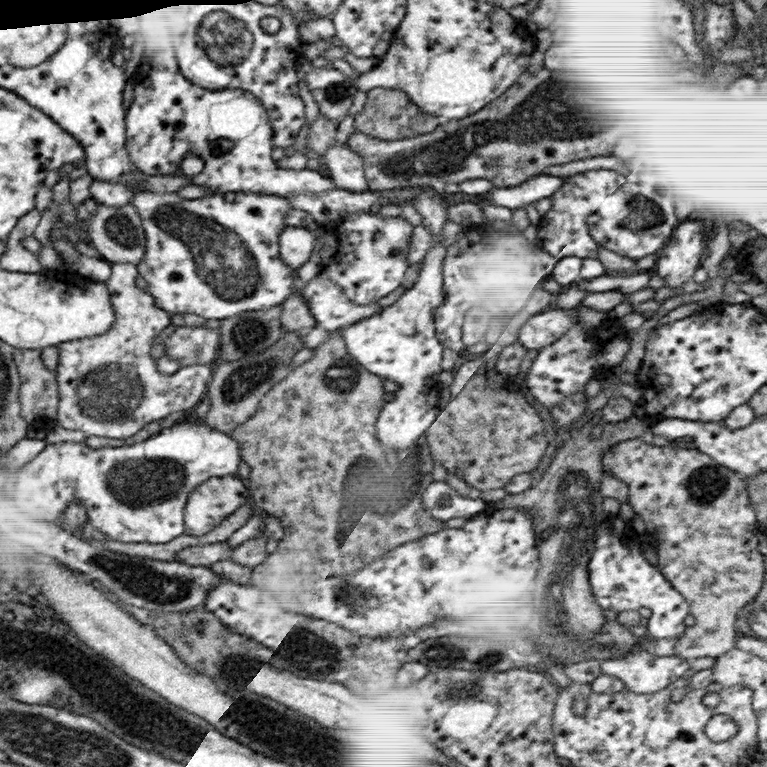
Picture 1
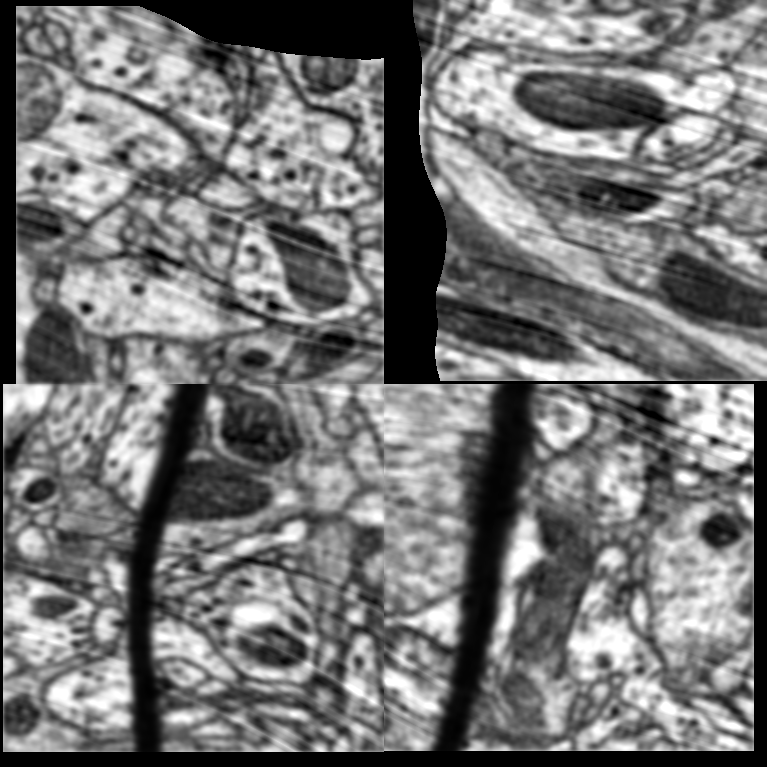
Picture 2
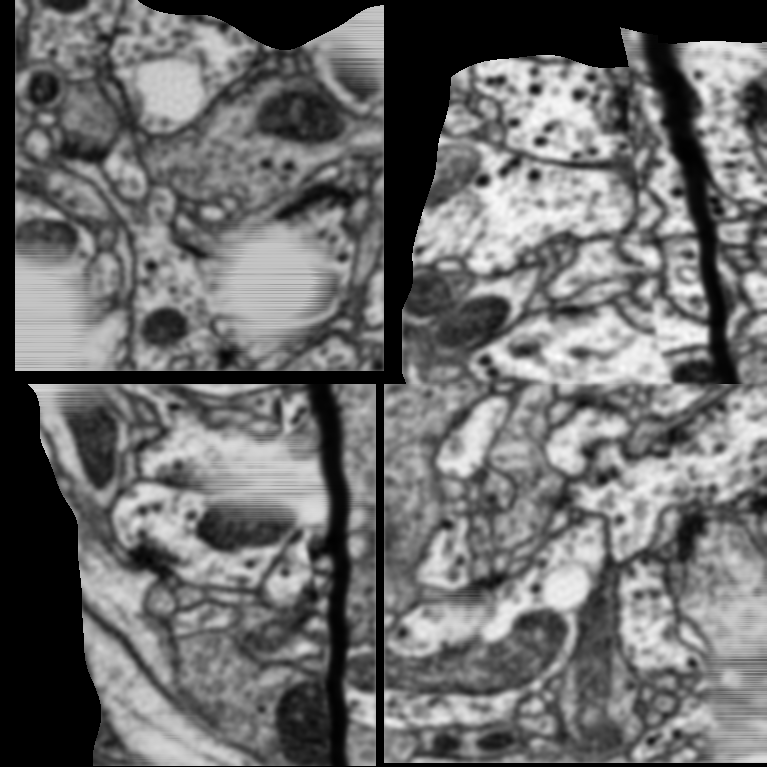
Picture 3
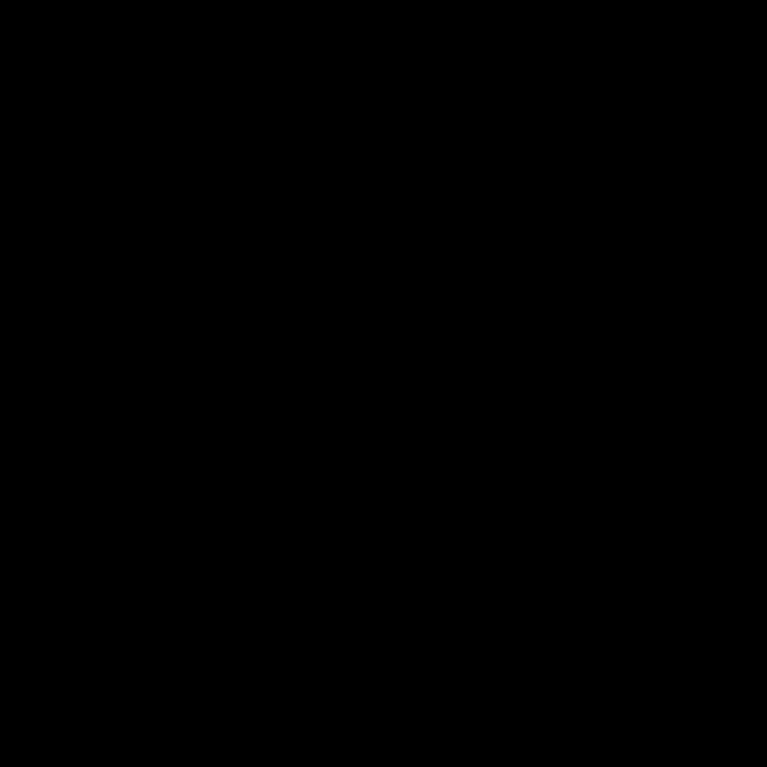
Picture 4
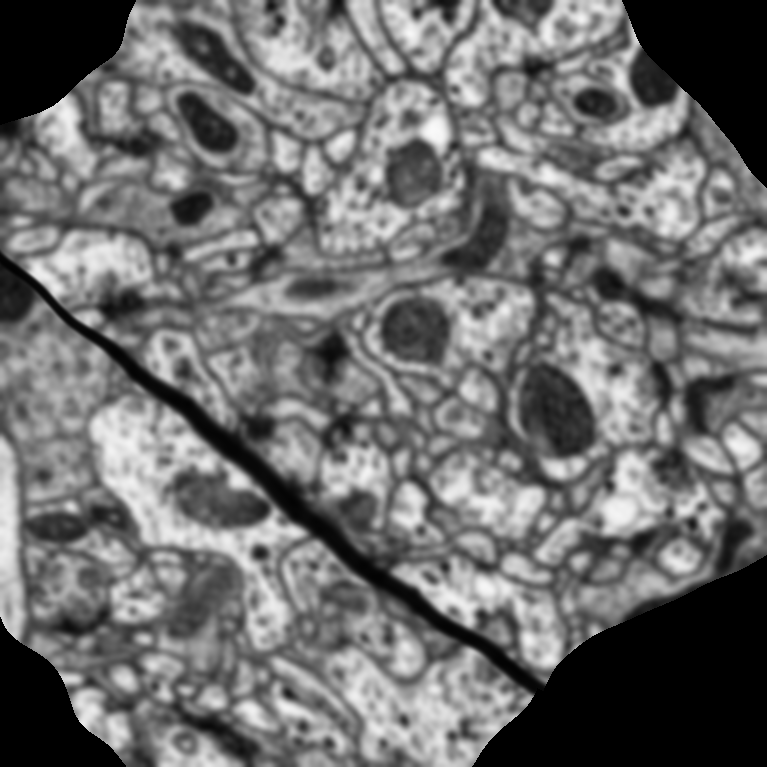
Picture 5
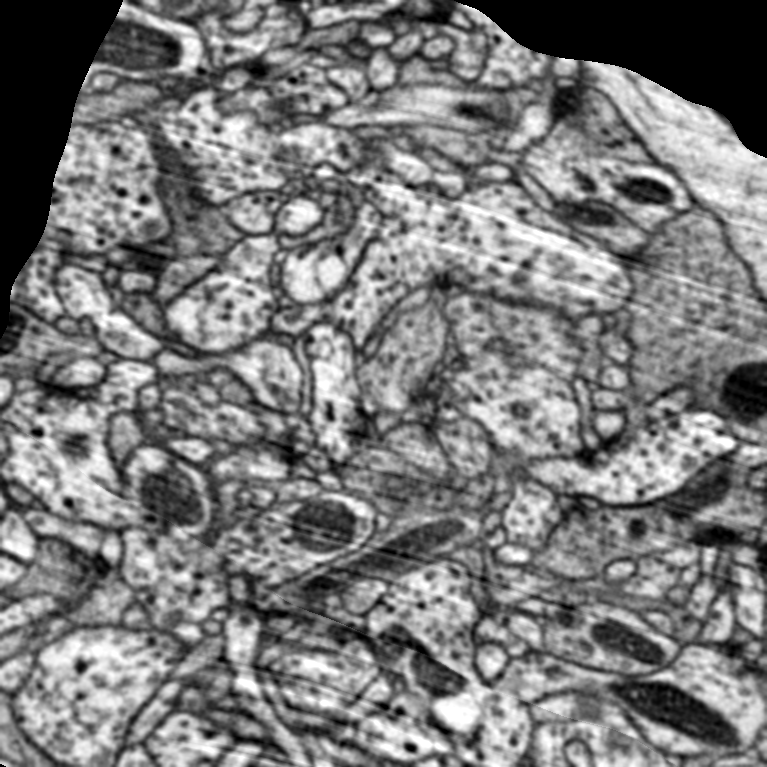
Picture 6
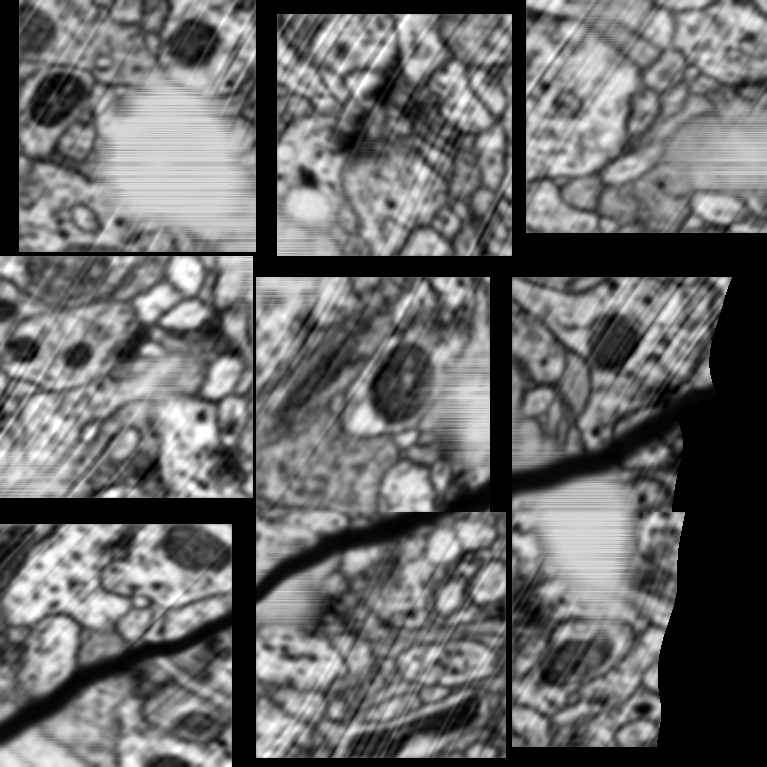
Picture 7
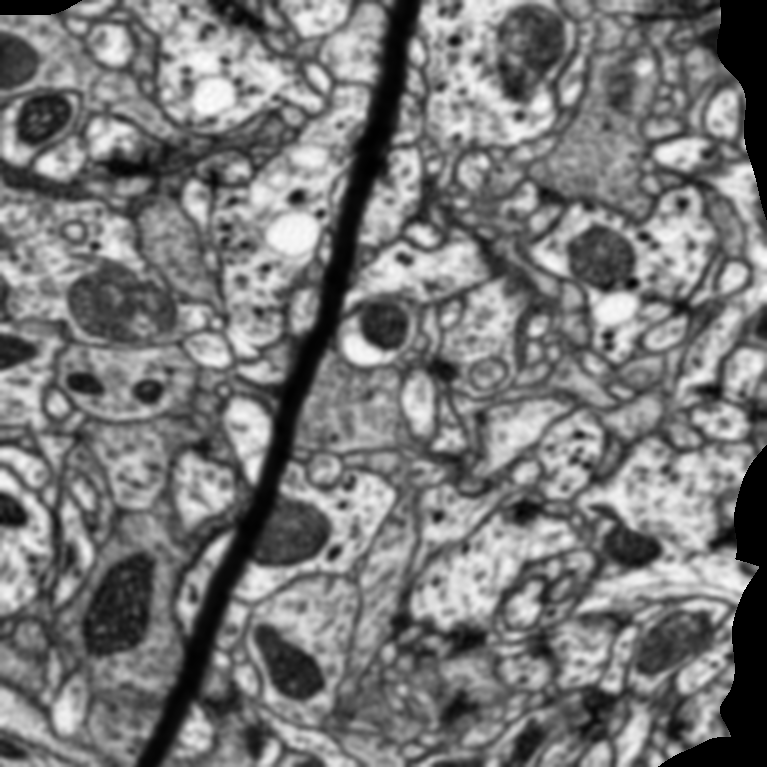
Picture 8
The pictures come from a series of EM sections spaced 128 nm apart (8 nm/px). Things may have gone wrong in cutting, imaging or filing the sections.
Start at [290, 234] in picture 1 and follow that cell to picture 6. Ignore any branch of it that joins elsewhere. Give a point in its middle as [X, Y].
[490, 659]

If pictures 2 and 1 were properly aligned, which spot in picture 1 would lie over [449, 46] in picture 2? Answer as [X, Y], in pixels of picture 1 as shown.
[29, 443]

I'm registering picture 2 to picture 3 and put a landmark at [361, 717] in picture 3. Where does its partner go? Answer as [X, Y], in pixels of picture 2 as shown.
[402, 704]

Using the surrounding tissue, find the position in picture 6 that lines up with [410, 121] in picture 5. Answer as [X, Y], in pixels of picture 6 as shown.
[466, 722]

